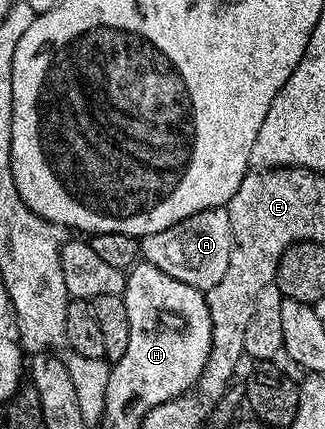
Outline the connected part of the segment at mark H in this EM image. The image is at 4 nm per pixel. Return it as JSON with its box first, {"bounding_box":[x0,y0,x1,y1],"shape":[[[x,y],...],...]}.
{"bounding_box":[109,260,212,404],"shape":[[[141,260],[127,271],[122,297],[126,316],[130,316],[130,341],[122,360],[111,363],[109,384],[114,390],[124,390],[126,404],[128,398],[136,398],[137,404],[146,400],[158,403],[189,393],[202,376],[212,351],[212,325],[205,291],[182,284],[182,280],[174,280],[174,276],[166,276],[166,272],[158,272],[154,264]]]}

